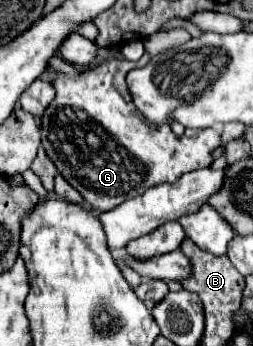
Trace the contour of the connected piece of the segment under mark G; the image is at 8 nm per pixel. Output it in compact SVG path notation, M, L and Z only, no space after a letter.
M148 54L138 62L112 58L76 76L56 72L52 80L56 96L42 116L42 146L58 172L98 212L144 194L150 186L176 182L190 170L208 168L212 150L220 146L220 134L212 128L194 138L176 136L170 126L154 126L136 112L124 78L132 68L146 66L148 60Z

